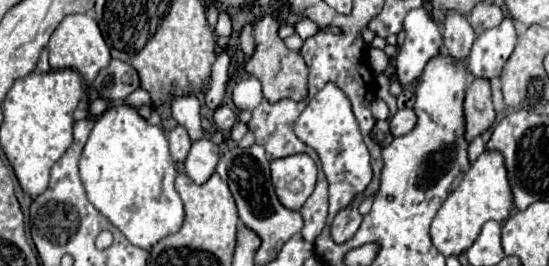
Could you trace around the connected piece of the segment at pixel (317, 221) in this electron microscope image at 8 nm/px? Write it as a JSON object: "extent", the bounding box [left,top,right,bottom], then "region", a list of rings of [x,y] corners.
{"extent":[300,169,328,243],"region":[[[318,169],[318,183],[316,183],[314,193],[308,197],[308,201],[302,205],[300,211],[304,217],[302,237],[304,237],[304,241],[312,243],[324,229],[326,215],[328,215],[328,181],[326,181],[322,169]]]}

